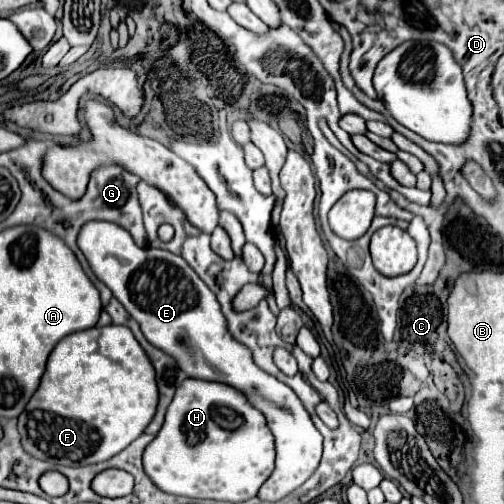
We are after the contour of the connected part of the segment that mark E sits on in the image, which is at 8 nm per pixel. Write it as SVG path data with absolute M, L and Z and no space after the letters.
M88 221L82 225L78 247L94 275L112 291L130 317L138 321L144 337L156 349L174 357L178 367L192 379L226 383L238 389L266 417L276 441L276 467L260 487L258 499L274 503L306 483L322 459L322 435L314 427L302 401L298 401L298 395L286 383L258 369L250 357L250 349L230 337L218 299L194 269L170 251L140 249L126 229L106 221Z

